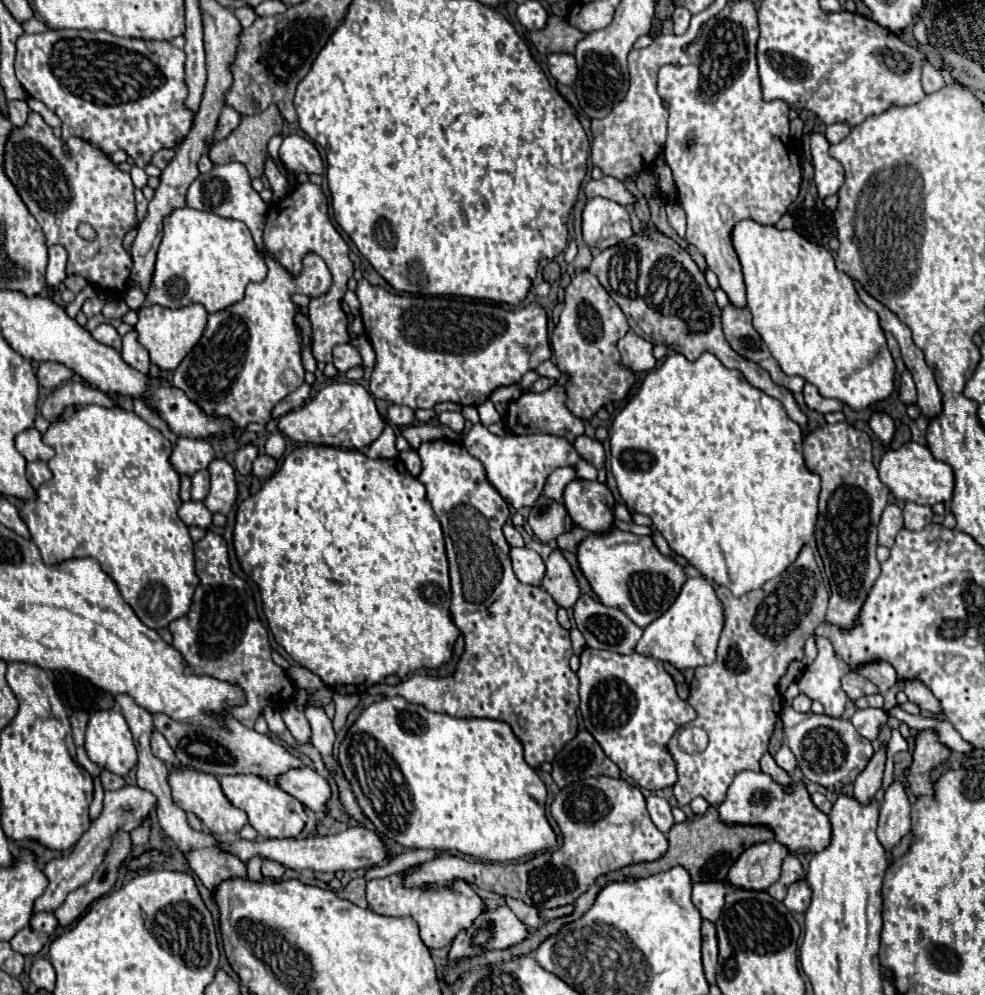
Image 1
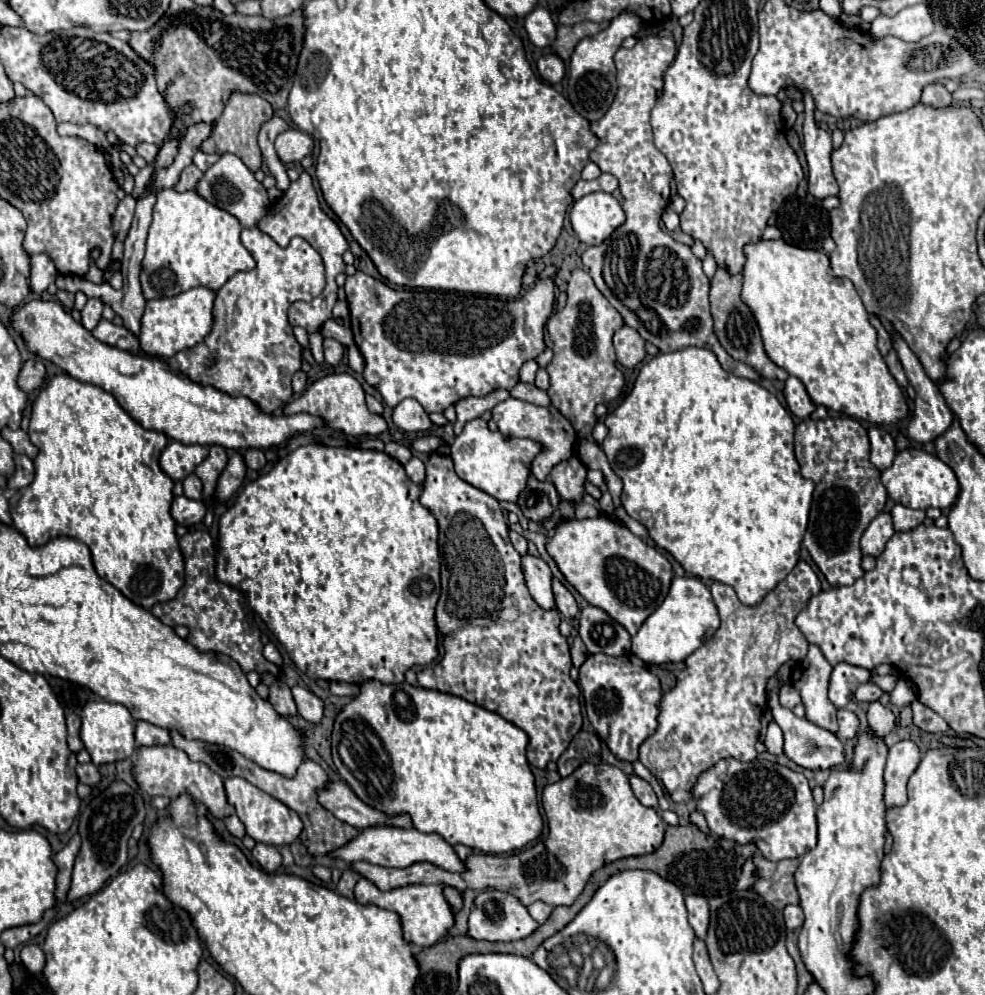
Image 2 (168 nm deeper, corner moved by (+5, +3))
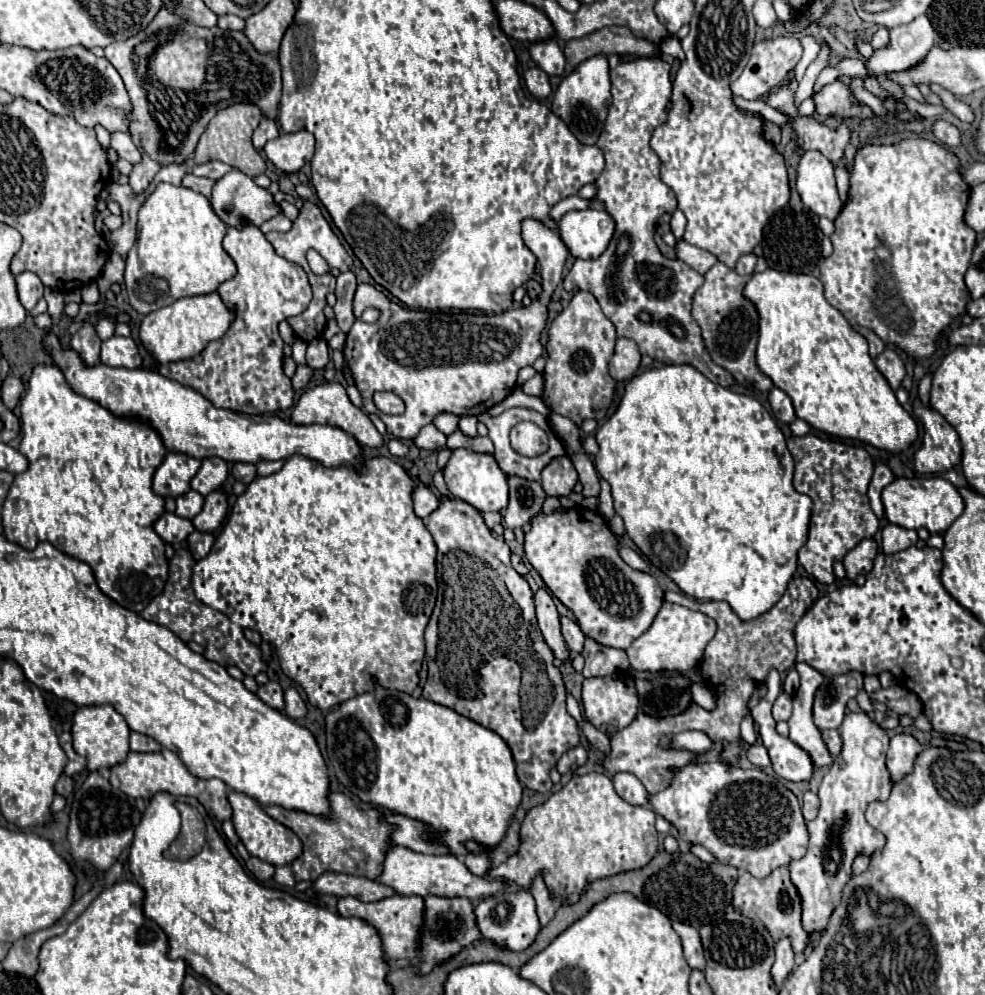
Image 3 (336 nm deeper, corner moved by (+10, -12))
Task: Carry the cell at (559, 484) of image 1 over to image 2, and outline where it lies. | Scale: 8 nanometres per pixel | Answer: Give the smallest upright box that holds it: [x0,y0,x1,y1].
[491,399,577,481]

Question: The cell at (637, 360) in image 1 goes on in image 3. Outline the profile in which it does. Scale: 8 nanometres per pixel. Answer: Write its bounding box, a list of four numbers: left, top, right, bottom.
[610,338,640,380]

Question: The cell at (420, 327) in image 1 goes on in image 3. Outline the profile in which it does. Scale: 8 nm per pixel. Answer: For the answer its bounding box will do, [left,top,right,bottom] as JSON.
[344,218,568,440]

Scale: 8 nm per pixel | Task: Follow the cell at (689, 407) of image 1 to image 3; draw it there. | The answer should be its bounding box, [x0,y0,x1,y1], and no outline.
[594,364,812,620]

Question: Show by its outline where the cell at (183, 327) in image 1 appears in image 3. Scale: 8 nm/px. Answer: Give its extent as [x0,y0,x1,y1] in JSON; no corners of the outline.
[140,292,232,364]

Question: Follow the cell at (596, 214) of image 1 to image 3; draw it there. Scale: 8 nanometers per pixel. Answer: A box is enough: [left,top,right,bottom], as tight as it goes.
[558,208,614,260]

